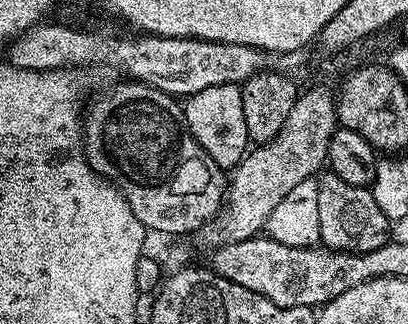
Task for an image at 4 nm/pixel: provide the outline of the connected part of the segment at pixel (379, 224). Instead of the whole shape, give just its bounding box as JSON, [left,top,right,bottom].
[318,170,391,254]

